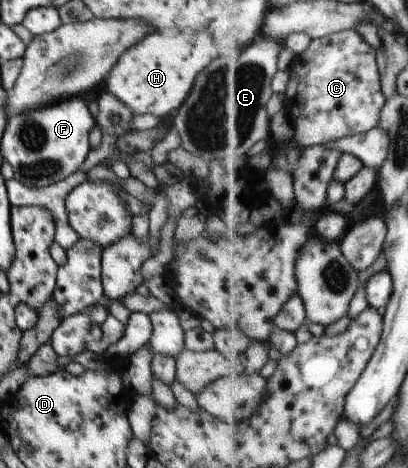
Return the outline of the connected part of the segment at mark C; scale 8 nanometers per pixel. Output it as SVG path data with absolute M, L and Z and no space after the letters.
M357 29L341 31L323 38L314 39L310 49L296 57L290 67L290 83L287 95L294 103L293 119L298 121L298 141L304 147L320 146L344 137L360 135L381 125L382 109L388 97L382 91L381 67L378 67L379 50Z

